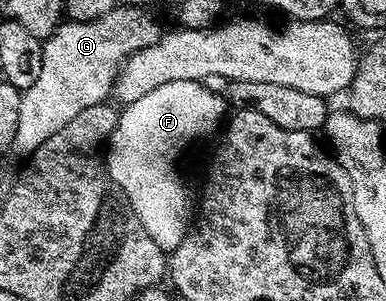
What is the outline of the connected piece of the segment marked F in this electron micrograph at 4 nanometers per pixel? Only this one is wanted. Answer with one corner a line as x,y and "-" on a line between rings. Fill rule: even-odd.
175,81
154,87
154,91
123,106
119,112
120,122
114,127
106,149
106,168
134,215
138,215
142,227
146,227
150,239
162,250
174,250
182,243
194,217
194,201
188,198
188,189
180,174
180,156
191,141
207,133
215,134
221,128
226,117
224,109
225,98
204,83

